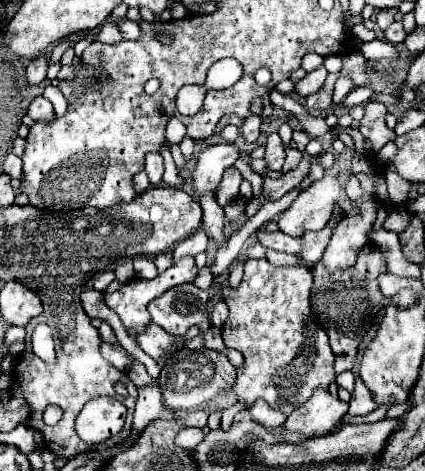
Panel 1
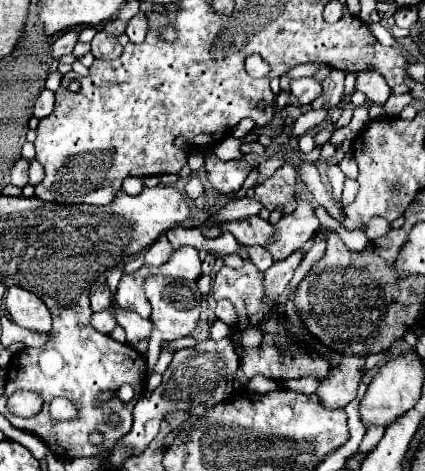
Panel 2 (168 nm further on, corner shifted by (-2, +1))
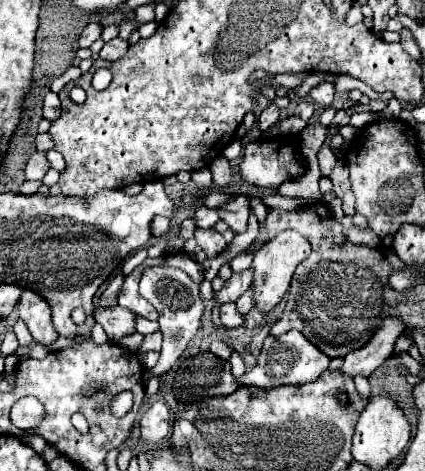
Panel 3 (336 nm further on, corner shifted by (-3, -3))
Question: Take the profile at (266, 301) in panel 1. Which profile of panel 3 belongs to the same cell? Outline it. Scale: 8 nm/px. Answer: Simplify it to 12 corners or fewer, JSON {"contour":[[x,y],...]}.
{"contour":[[251,267],[225,281],[214,299],[221,304],[235,301],[251,287]]}

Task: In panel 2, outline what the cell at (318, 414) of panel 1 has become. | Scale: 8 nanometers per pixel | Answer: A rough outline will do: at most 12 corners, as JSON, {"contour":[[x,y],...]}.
{"contour":[[344,357],[318,387],[326,409],[346,407],[364,375],[364,357]]}

